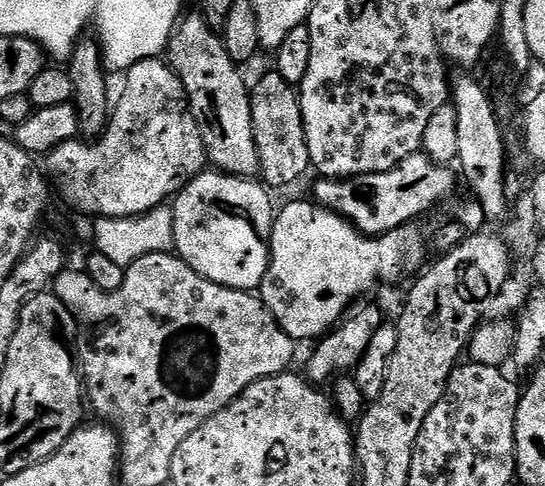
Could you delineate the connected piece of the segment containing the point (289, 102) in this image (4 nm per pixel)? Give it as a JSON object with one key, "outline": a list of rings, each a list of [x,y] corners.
{"outline":[[[271,72],[264,76],[250,93],[254,144],[258,144],[258,156],[260,157],[259,177],[269,187],[292,186],[310,170],[310,152],[306,144],[306,128],[302,120],[297,87],[282,80],[280,74]]]}

